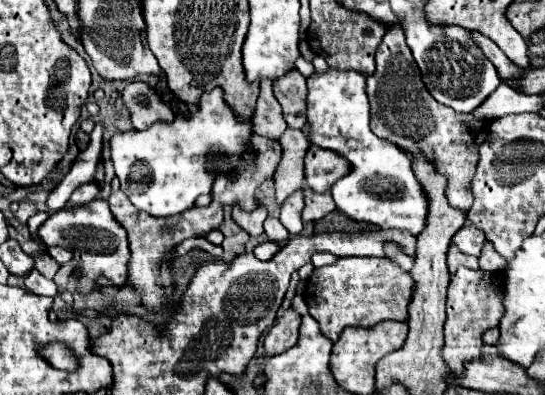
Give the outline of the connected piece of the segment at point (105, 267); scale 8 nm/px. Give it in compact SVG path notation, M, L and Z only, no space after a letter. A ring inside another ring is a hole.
M93 199L91 203L77 205L73 209L61 209L39 227L39 235L47 245L65 247L73 253L73 261L81 271L77 291L87 297L97 287L99 277L107 277L113 281L115 287L121 287L127 280L127 261L129 261L129 247L127 247L127 233L125 229L113 219L109 205L105 199Z

